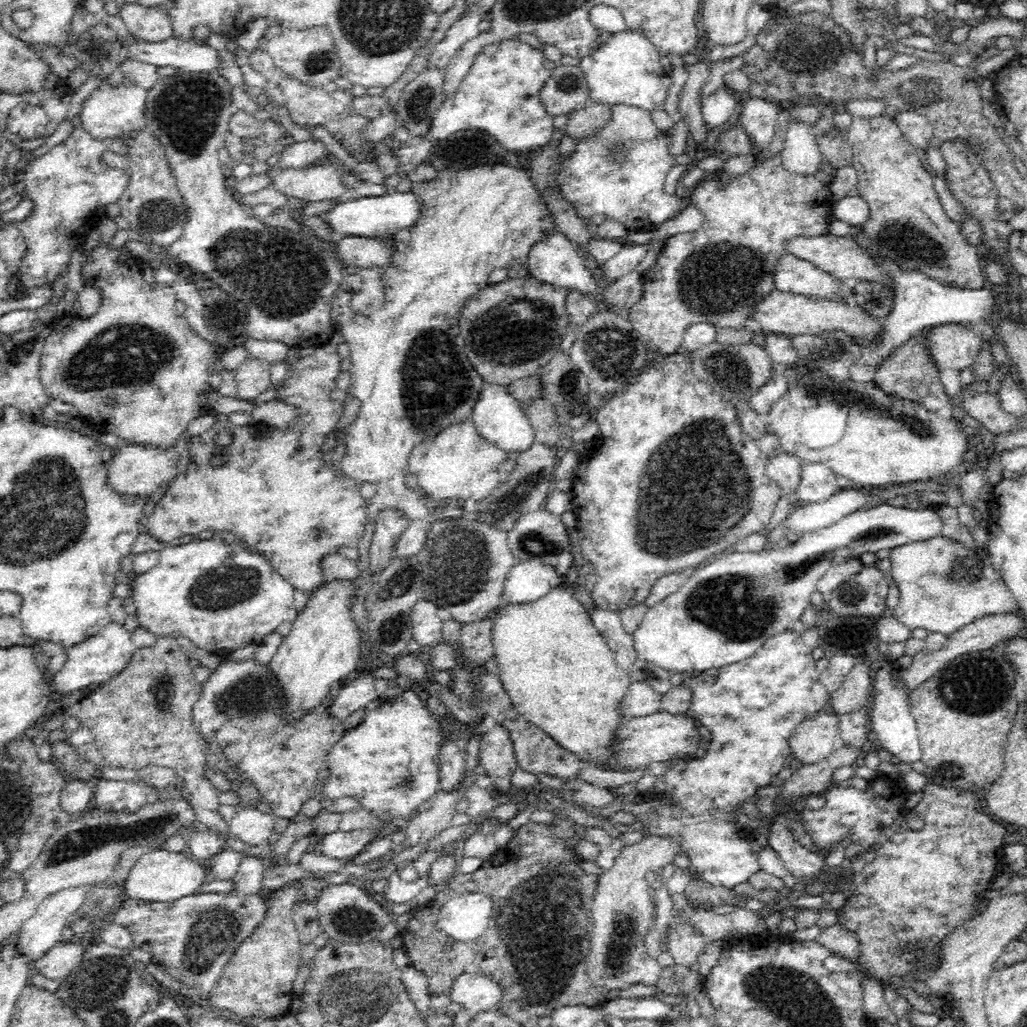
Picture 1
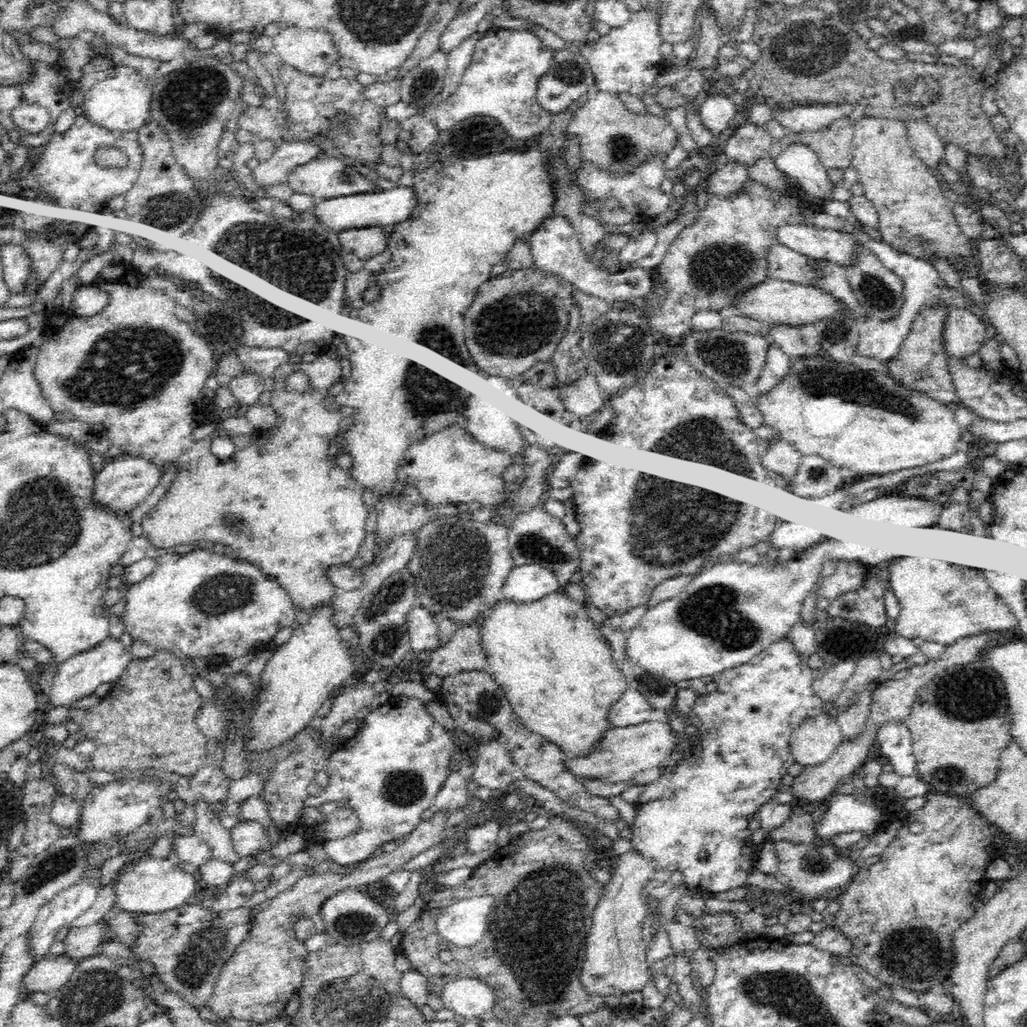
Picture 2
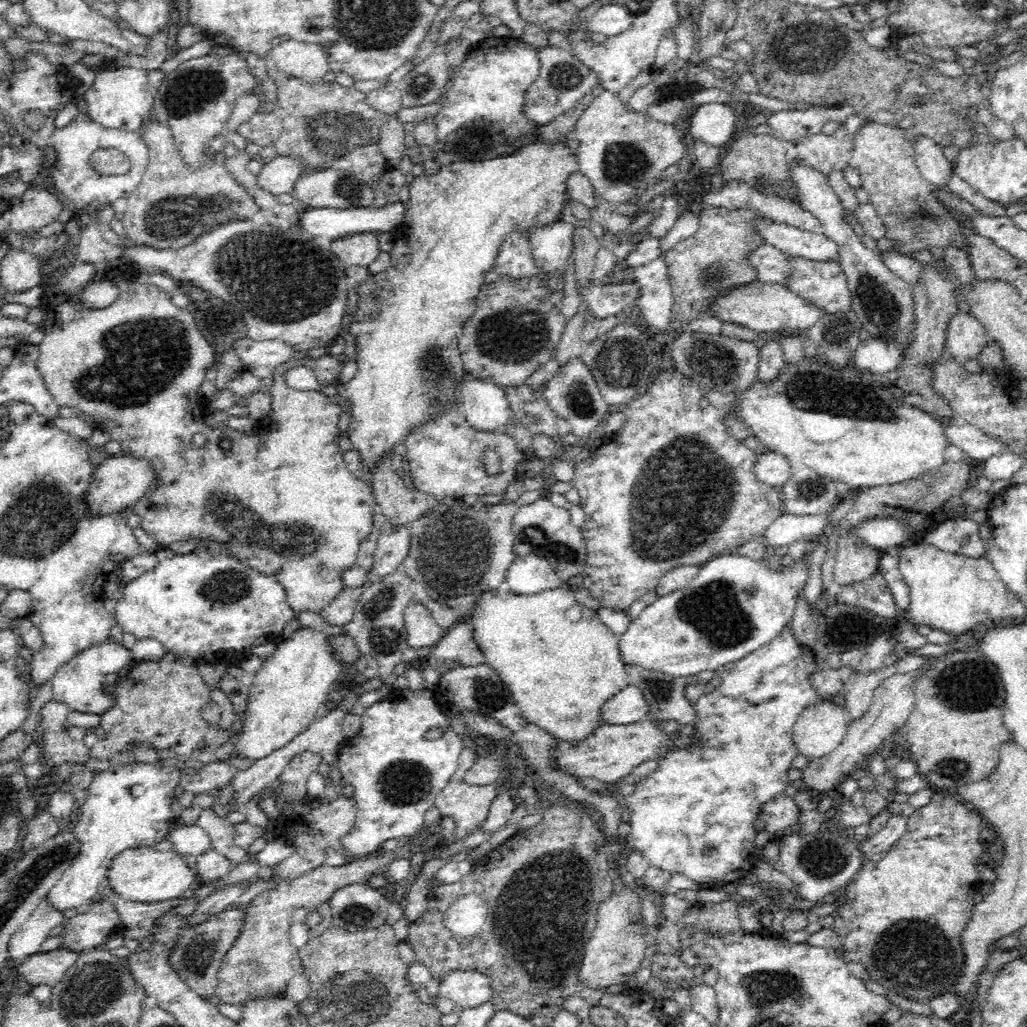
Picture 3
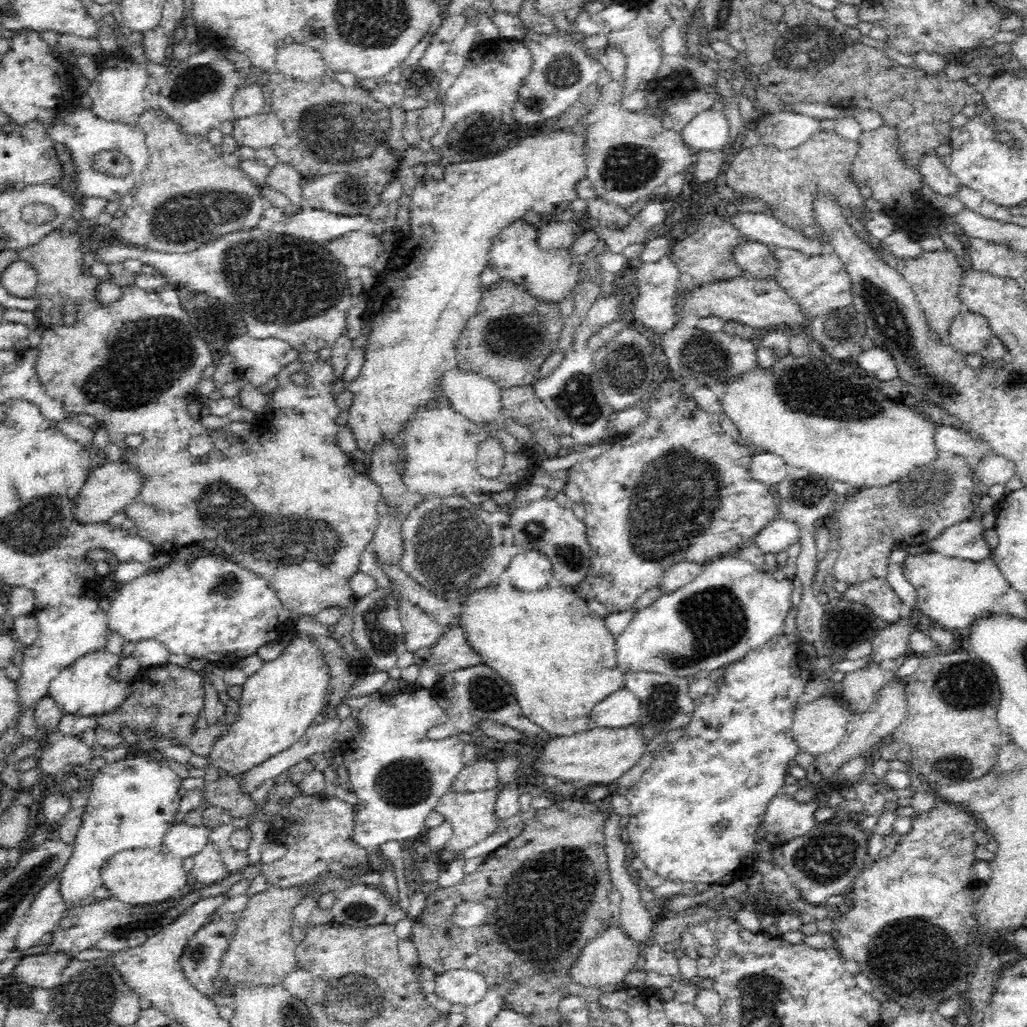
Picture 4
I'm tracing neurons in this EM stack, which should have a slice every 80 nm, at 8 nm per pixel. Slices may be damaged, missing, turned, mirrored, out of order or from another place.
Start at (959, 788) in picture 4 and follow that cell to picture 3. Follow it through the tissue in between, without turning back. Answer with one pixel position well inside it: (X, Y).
(1013, 800)

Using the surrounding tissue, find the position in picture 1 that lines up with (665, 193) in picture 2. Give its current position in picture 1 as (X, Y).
(662, 200)

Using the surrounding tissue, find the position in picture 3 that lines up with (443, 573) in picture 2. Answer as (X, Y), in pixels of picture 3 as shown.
(445, 568)

